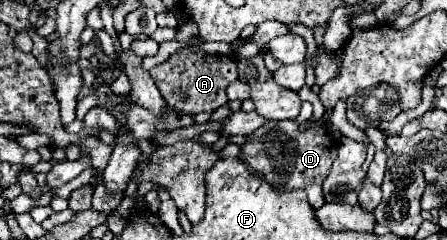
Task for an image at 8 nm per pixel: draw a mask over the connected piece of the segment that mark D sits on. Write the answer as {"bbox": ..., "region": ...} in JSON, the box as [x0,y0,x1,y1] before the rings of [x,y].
{"bbox":[239,121,337,209],"region":[[[267,121],[263,127],[259,127],[259,131],[245,137],[239,159],[249,167],[251,173],[269,181],[279,193],[291,193],[295,189],[305,191],[311,207],[317,209],[325,203],[321,185],[331,171],[335,155],[337,141],[331,137],[325,125],[313,121],[309,129],[301,131],[297,121]]]}

